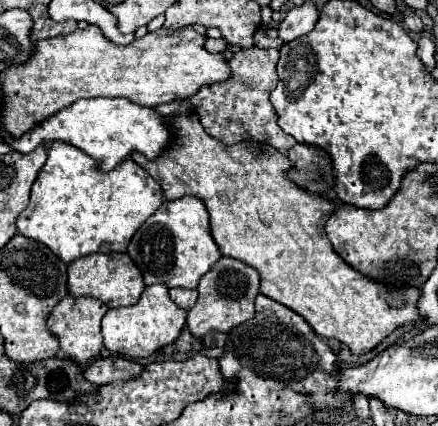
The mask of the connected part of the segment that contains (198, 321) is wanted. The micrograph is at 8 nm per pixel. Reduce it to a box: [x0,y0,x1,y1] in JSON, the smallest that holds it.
[187,257,259,337]

